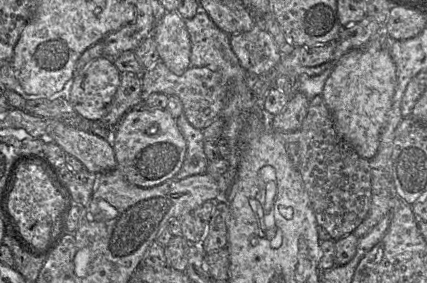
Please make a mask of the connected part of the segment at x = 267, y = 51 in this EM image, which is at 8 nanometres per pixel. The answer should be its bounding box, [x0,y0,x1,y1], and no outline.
[230,24,282,76]

